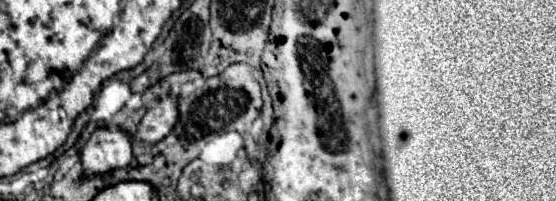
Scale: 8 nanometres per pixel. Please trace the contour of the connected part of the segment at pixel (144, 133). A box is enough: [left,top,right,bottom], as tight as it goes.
[135,97,179,143]

